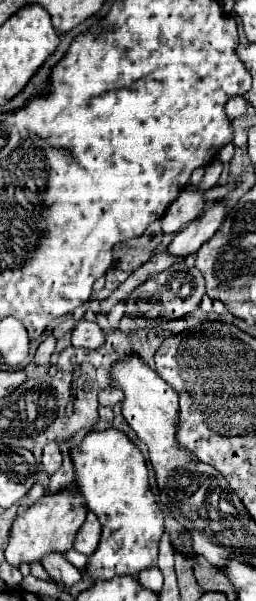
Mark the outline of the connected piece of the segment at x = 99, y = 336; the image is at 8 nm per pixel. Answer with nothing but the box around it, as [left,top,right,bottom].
[71,320,105,348]

